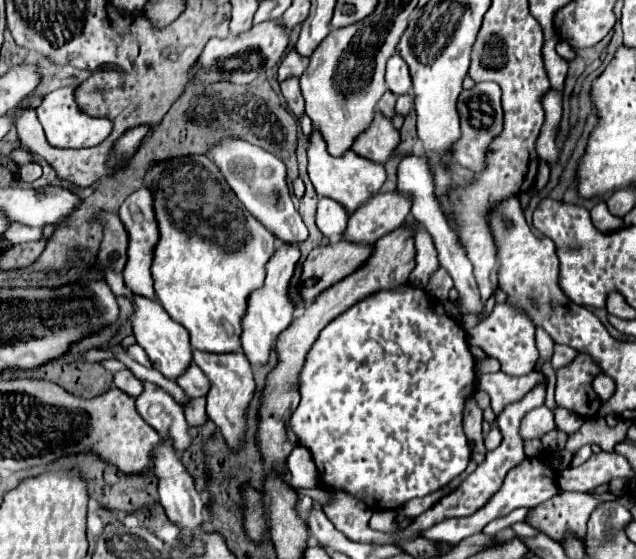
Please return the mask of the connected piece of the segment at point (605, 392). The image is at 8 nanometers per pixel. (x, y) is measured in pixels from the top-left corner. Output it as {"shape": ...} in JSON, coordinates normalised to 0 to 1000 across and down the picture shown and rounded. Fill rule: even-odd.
{"shape":[[[947,667],[947,671],[940,671],[934,678],[934,699],[943,707],[947,721],[953,721],[965,707],[965,696],[969,696],[969,689],[965,689],[965,682],[956,671]]]}

